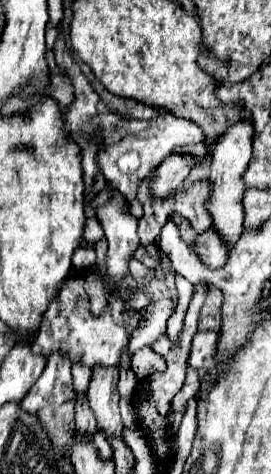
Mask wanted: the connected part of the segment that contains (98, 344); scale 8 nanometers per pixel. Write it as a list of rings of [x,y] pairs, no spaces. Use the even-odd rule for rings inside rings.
[[[73,274],[71,278],[67,278],[59,296],[55,298],[55,302],[51,302],[51,310],[47,310],[47,316],[43,320],[43,330],[39,330],[37,340],[31,344],[31,352],[45,358],[49,358],[51,354],[61,354],[69,358],[71,364],[81,362],[87,368],[117,366],[121,360],[121,352],[127,346],[131,334],[145,324],[147,308],[137,312],[137,324],[133,328],[125,324],[115,324],[109,306],[105,306],[99,316],[93,316],[89,294],[83,288],[83,282],[85,282],[83,274]]]

